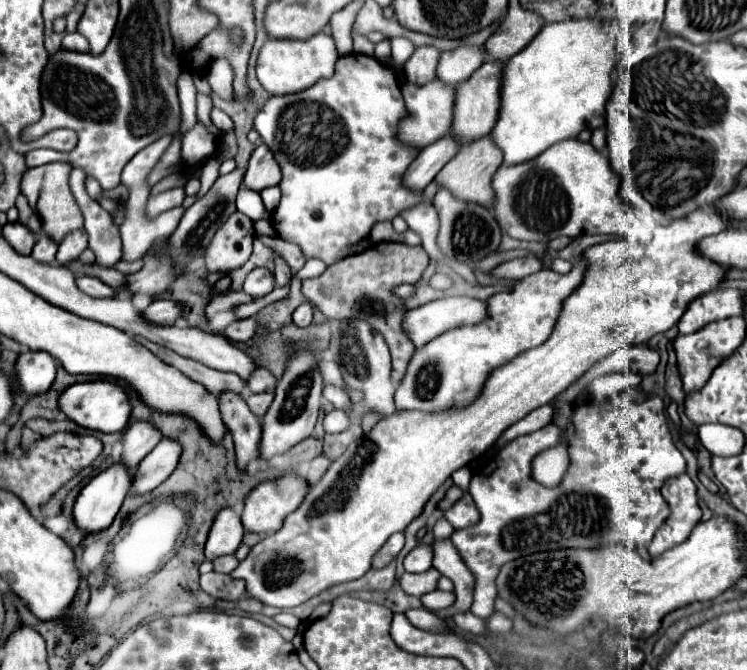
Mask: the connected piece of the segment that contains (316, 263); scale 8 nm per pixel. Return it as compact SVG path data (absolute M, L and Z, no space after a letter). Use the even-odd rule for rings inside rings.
M318 258L307 260L304 267L296 273L296 277L304 280L307 278L317 277L325 271L325 263Z

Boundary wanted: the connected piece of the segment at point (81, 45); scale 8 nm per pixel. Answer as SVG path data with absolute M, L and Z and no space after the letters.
M70 33L70 35L64 35L64 39L62 39L62 49L86 53L86 51L88 51L88 41L86 41L80 33Z

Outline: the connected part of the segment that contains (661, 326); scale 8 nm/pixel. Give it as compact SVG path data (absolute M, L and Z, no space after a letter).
M704 207L690 213L690 217L682 217L682 221L672 221L666 227L658 227L650 245L634 245L634 257L632 247L626 239L588 247L582 253L588 263L584 281L572 291L570 297L562 301L558 321L542 345L526 349L510 363L496 367L488 375L482 393L466 407L426 415L422 411L396 411L378 421L368 437L346 447L344 455L340 455L328 467L324 477L310 487L298 511L286 517L282 529L254 545L248 557L240 561L240 565L232 571L232 575L246 581L246 591L250 597L256 597L262 603L280 609L296 607L332 585L362 577L370 569L372 557L386 543L386 539L394 533L404 531L422 513L430 495L456 469L464 467L472 459L480 457L486 449L490 449L504 429L508 429L532 409L550 403L556 395L580 379L592 365L602 361L618 347L630 347L634 343L640 345L646 343L652 335L668 331L674 323L678 323L692 299L716 289L716 285L724 279L724 267L710 259L694 255L692 249L698 239L720 233L728 225L730 221L726 221L726 217L722 217L714 207Z

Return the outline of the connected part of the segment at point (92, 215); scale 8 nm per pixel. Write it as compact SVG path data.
M72 169L70 191L84 215L84 229L90 235L90 249L96 255L96 265L114 267L122 257L122 243L118 225L112 223L110 213L104 211L84 189L86 173L82 169Z

